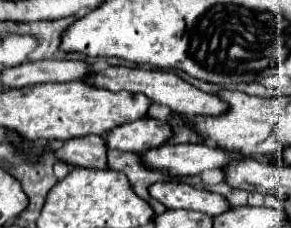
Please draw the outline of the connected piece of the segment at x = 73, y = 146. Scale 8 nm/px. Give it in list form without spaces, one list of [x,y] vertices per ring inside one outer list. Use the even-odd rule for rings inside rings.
[[[102,136],[70,138],[54,150],[56,158],[82,168],[106,168],[106,144]]]

